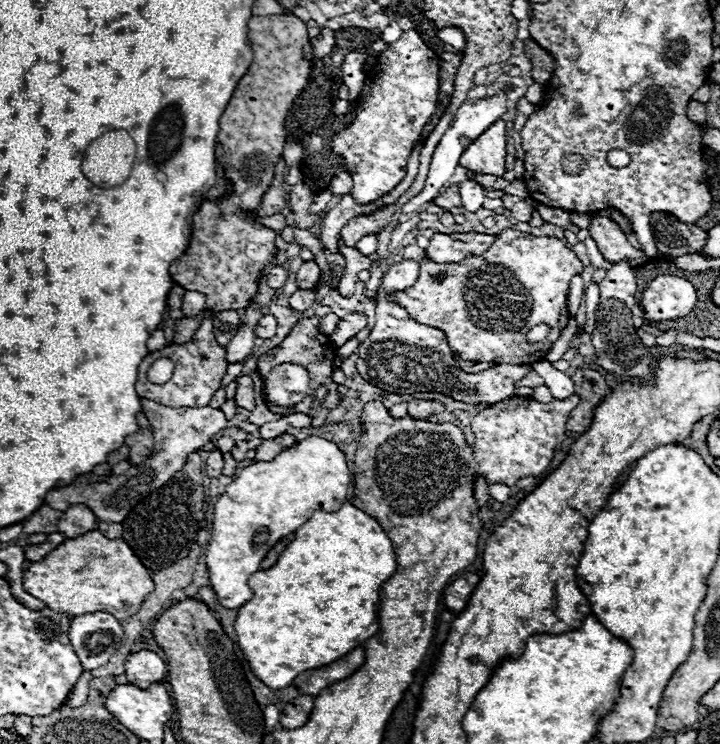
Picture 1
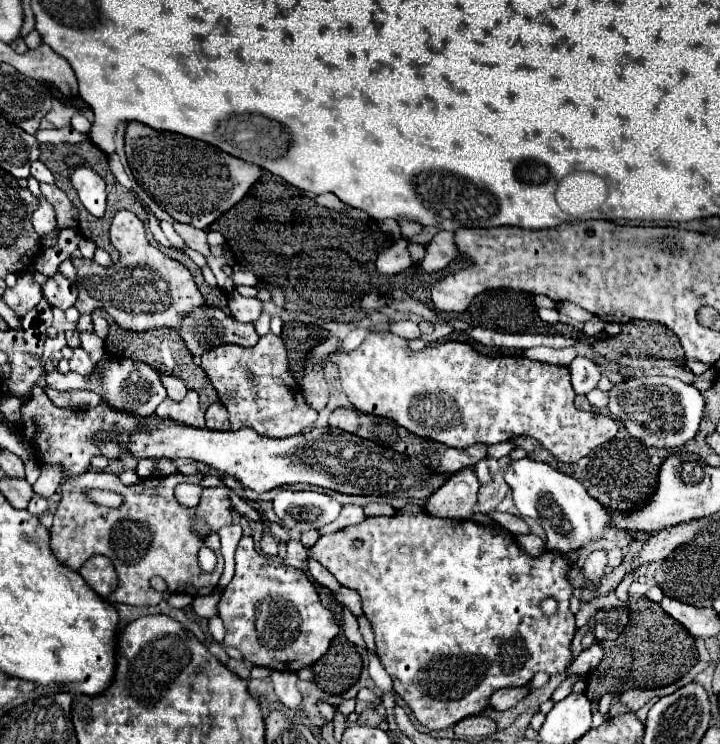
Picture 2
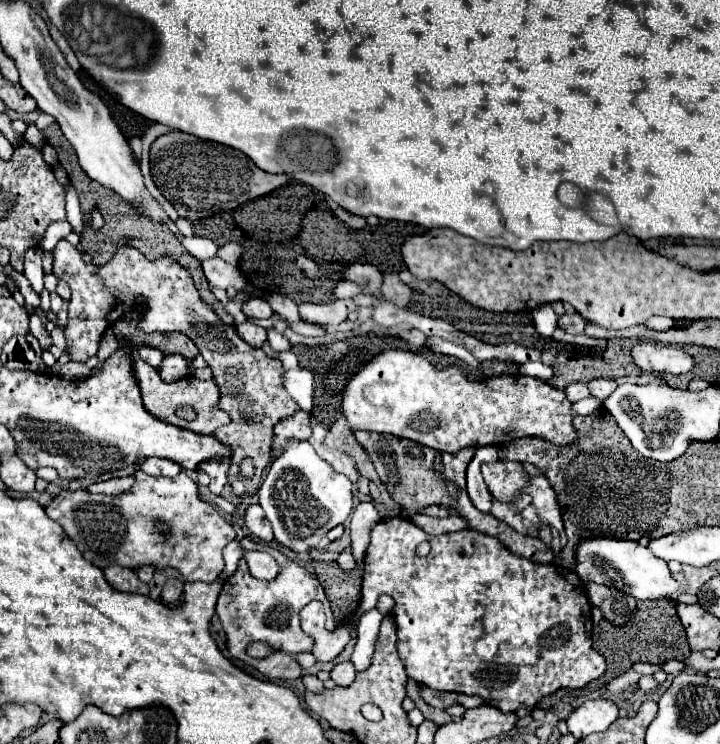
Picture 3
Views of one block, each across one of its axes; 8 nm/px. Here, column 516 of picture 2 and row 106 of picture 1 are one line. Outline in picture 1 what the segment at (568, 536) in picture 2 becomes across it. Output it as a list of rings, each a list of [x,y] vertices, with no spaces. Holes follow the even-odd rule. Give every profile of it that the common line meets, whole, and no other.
[[[498,92],[496,96],[488,96],[488,98],[478,98],[478,100],[466,100],[454,114],[448,130],[444,132],[444,136],[440,138],[436,150],[434,150],[434,156],[432,156],[432,162],[430,162],[430,172],[428,172],[428,178],[426,178],[426,184],[422,188],[422,192],[414,198],[410,198],[404,206],[402,206],[402,212],[416,212],[422,204],[428,204],[432,202],[438,194],[440,194],[440,188],[448,182],[448,178],[454,174],[456,166],[458,166],[458,160],[460,156],[464,154],[464,150],[482,134],[486,132],[496,120],[502,118],[502,114],[508,110],[508,100],[506,100],[506,92]]]

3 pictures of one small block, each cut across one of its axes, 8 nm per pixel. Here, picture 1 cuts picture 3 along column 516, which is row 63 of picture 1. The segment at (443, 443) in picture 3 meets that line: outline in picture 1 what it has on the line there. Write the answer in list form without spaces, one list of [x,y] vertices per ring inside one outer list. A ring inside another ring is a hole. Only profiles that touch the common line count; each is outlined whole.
[[[416,30],[404,32],[400,40],[388,44],[388,48],[378,56],[376,64],[370,70],[370,80],[364,82],[364,88],[356,98],[356,118],[332,140],[332,150],[344,158],[346,168],[354,180],[354,188],[350,194],[356,202],[374,202],[382,194],[388,194],[406,176],[408,156],[420,142],[420,134],[430,122],[430,116],[434,114],[438,104],[438,68],[438,56],[422,42]]]

